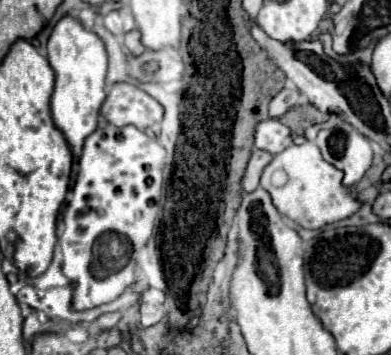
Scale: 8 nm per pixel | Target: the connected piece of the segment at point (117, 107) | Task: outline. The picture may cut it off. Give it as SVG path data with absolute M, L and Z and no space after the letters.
M116 83L108 89L102 115L116 127L136 125L138 129L148 129L164 117L164 107L136 85Z

